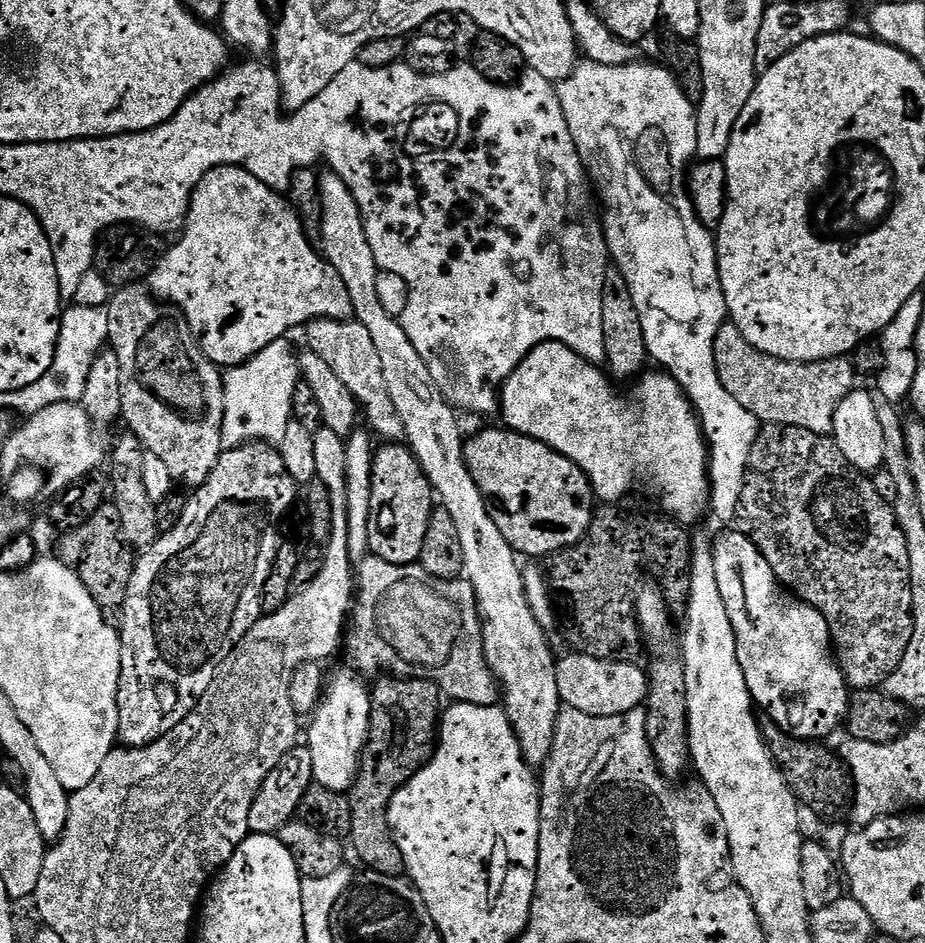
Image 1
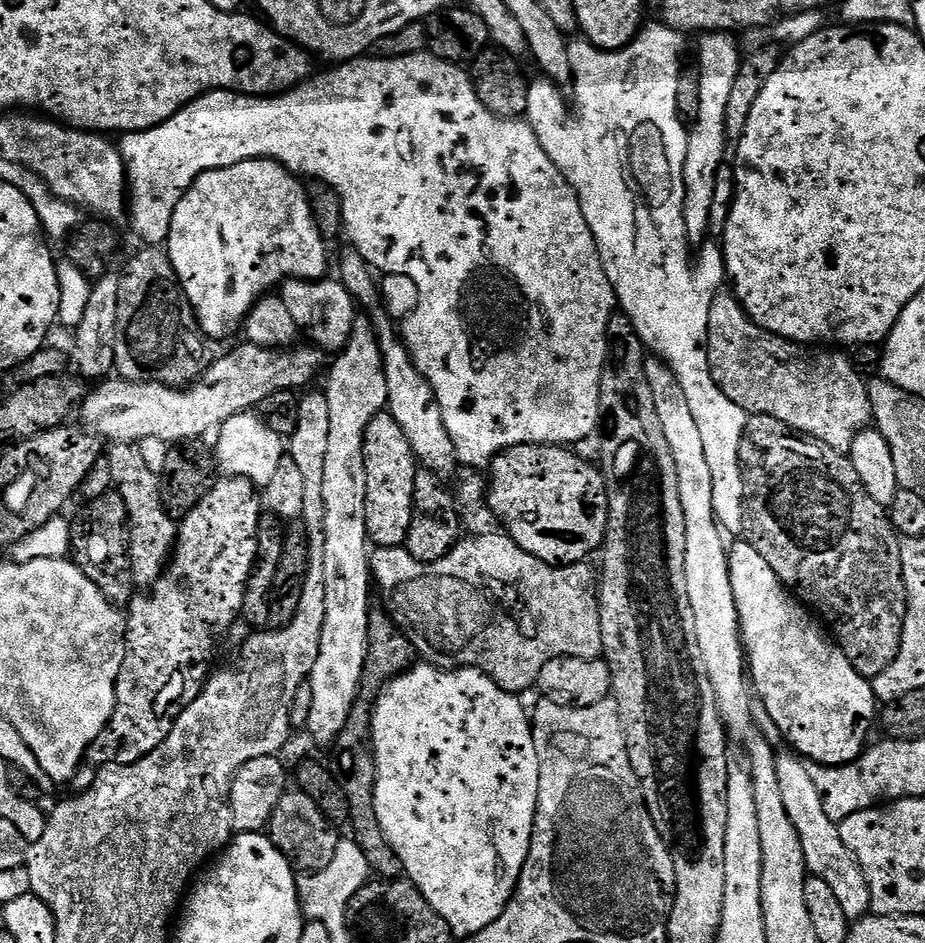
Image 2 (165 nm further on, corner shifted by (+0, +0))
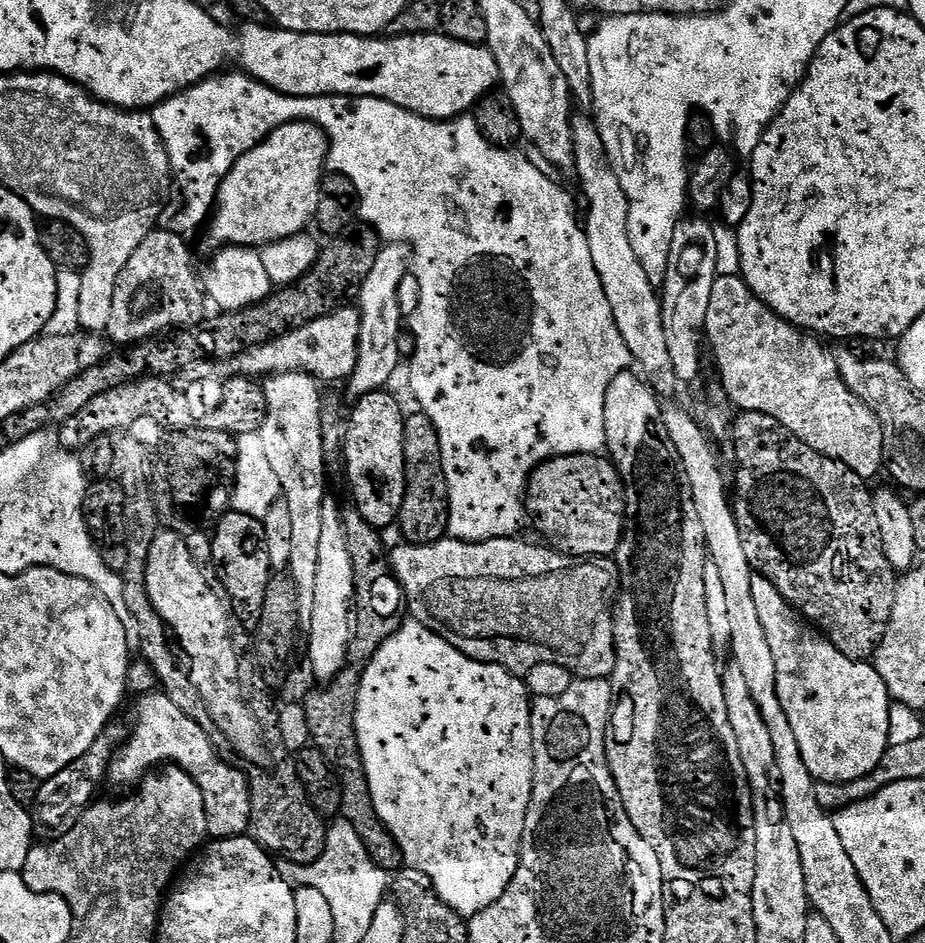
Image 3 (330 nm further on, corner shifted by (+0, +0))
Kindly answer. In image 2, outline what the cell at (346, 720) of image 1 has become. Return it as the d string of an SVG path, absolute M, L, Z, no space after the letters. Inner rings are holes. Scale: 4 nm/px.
M368 318L357 319L348 345L335 357L329 370L328 388L324 392L330 406L330 435L326 445L326 471L322 477L322 498L326 502L326 526L322 563L326 582L326 622L322 626L322 642L318 646L318 662L310 677L314 703L310 705L307 735L310 734L320 744L335 745L338 734L346 726L352 713L356 697L360 694L360 679L364 673L364 659L368 649L368 587L373 587L370 567L370 541L366 530L366 462L364 461L364 439L366 426L379 412L388 407L386 394L386 374L376 333Z

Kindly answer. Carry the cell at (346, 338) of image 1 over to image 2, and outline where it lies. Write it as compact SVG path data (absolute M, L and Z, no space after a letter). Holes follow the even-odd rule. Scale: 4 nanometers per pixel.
M339 279L285 280L279 285L278 295L286 302L286 310L290 310L290 318L294 318L297 329L303 335L305 332L317 349L336 354L348 345L358 319L358 305Z

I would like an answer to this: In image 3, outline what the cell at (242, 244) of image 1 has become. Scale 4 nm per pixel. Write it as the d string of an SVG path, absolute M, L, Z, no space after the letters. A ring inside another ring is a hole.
M291 120L286 126L275 128L263 144L242 154L242 158L238 158L238 162L234 162L234 166L225 174L214 197L214 211L207 225L209 238L216 246L236 245L259 249L275 240L290 238L305 231L309 227L307 224L313 223L316 214L327 158L328 138L318 125L309 124L306 120Z

